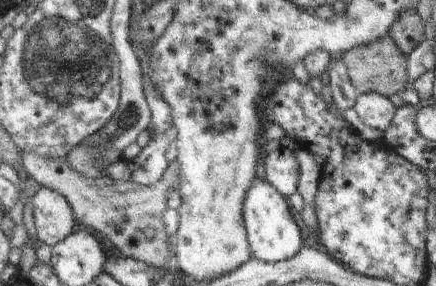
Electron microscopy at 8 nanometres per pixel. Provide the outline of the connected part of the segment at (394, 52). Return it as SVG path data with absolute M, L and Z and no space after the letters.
M381 37L369 45L359 45L343 53L342 61L347 67L349 81L359 94L377 93L384 97L402 93L408 88L407 65L408 55L403 55L393 43L391 37Z

